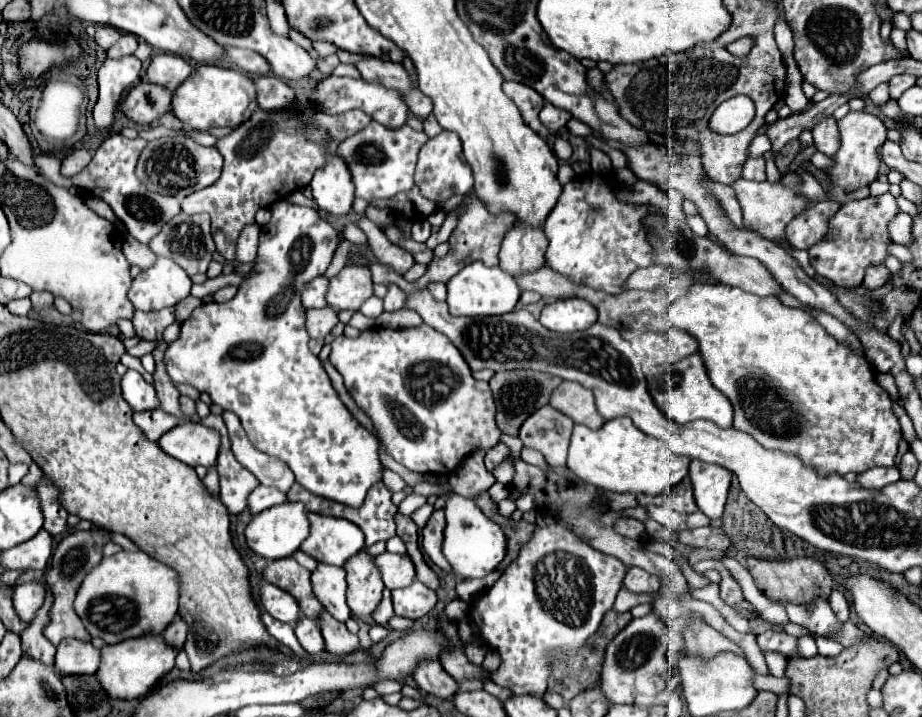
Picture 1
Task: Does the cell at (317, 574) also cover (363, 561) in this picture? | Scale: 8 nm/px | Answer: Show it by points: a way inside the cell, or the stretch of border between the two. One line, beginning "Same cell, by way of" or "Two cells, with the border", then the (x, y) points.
Two cells, with the border (343, 567), (346, 572), (346, 581), (348, 584), (348, 588), (346, 591), (346, 601), (349, 605), (349, 608), (351, 609), (352, 617)

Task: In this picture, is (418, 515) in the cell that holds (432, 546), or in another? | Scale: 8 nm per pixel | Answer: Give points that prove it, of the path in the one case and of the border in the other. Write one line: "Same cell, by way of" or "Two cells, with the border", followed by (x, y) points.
Two cells, with the border (419, 530), (422, 530), (427, 525), (427, 522), (429, 521), (429, 518), (431, 517), (431, 514), (434, 512), (434, 510)

